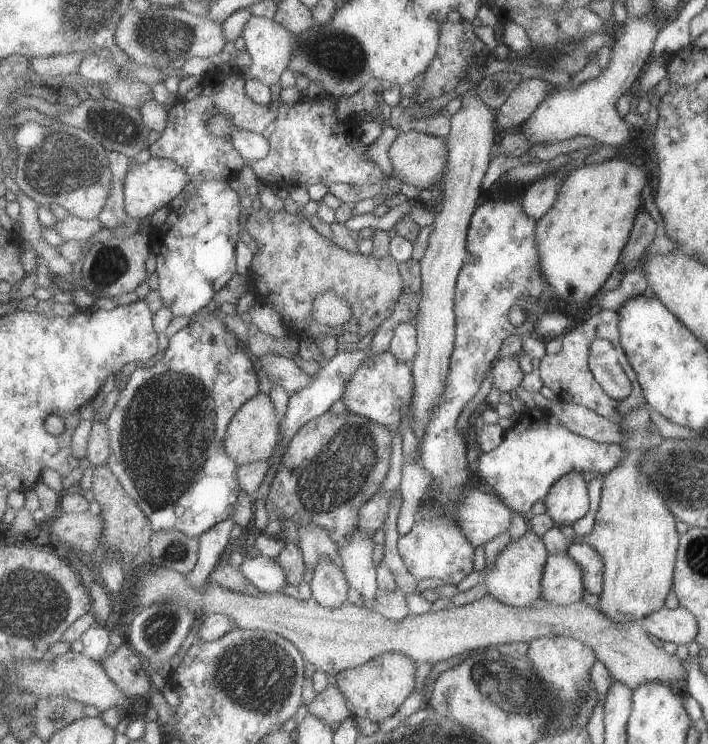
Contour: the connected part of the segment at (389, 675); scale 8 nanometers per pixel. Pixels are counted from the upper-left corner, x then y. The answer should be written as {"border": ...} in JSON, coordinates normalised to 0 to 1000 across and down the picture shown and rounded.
{"border":[[[544,876],[513,895],[483,901],[476,909],[479,925],[487,931],[503,964],[535,972],[558,962],[583,927],[586,892],[566,876]]]}

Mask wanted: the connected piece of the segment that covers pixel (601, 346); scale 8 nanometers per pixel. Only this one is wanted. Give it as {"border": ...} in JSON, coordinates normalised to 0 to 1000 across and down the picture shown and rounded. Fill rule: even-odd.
{"border":[[[855,456],[832,460],[829,495],[852,527],[864,536],[881,536],[891,527],[886,505],[874,492],[876,474]]]}

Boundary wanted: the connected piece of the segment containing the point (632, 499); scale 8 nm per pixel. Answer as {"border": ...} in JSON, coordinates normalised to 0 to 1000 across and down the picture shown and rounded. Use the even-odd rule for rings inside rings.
{"border":[[[917,548],[886,554],[873,573],[880,583],[880,616],[852,638],[847,675],[839,690],[838,712],[815,728],[835,734],[852,755],[849,796],[840,820],[869,839],[897,836],[936,817],[948,793],[958,735],[953,696],[942,685],[934,664],[905,632],[905,616],[922,602],[917,581]]]}

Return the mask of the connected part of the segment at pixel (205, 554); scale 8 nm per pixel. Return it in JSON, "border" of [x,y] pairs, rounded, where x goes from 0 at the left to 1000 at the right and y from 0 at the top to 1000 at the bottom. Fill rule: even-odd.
{"border":[[[329,695],[322,696],[315,702],[309,702],[290,718],[284,718],[280,723],[281,731],[284,731],[281,753],[275,766],[263,772],[264,777],[267,777],[267,785],[278,788],[278,793],[292,790],[292,785],[297,782],[295,774],[306,762],[306,755],[312,753],[321,731],[332,730],[326,723],[326,715],[329,715],[332,704]]]}

